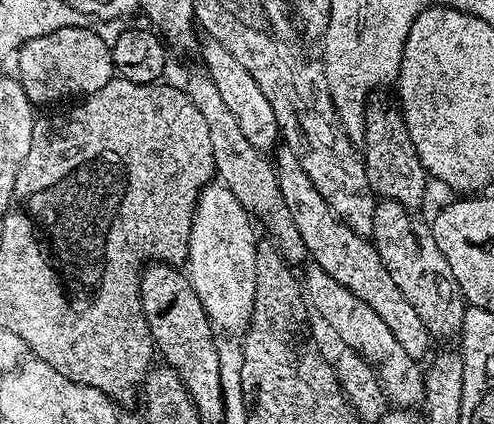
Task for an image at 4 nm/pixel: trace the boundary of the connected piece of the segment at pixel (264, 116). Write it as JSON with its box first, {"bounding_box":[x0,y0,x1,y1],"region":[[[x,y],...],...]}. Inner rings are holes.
{"bounding_box":[203,40,281,152],"region":[[[207,40],[204,44],[203,60],[207,64],[205,73],[213,80],[213,84],[217,84],[217,92],[221,92],[221,100],[225,100],[229,112],[237,116],[237,125],[241,128],[241,133],[249,139],[249,144],[264,152],[274,151],[281,142],[277,116],[273,116],[273,108],[269,105],[269,100],[265,100],[265,92],[261,92],[257,80],[249,76],[249,71],[234,58],[229,48],[217,41]]]}

